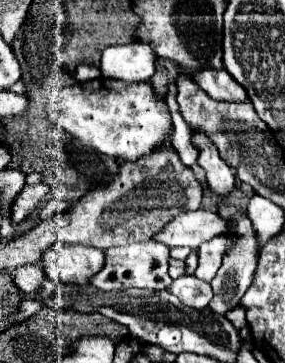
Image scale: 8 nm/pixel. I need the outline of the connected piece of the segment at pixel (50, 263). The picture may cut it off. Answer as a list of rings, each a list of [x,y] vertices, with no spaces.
[[[52,243],[42,255],[46,277],[58,283],[88,283],[90,275],[102,269],[102,263],[104,251],[90,245]]]

